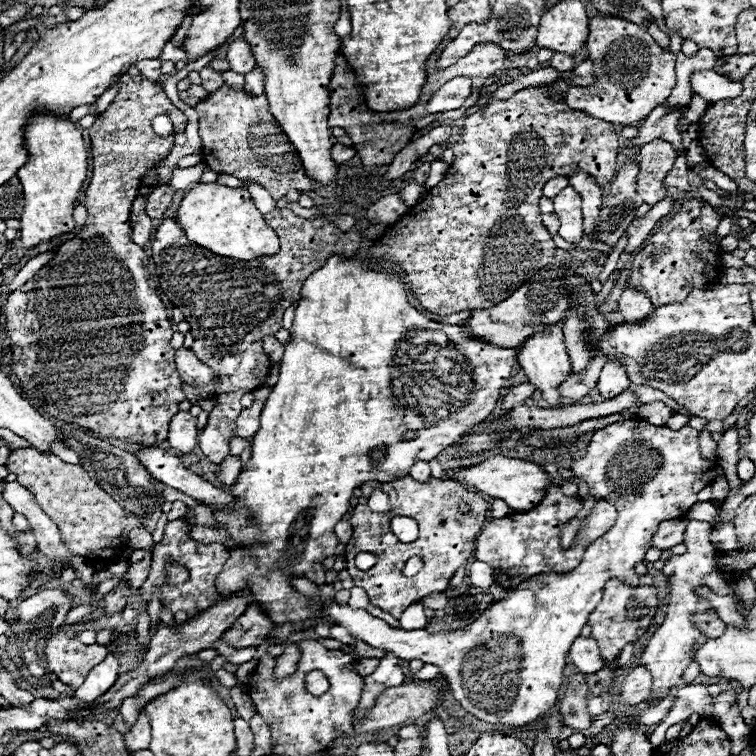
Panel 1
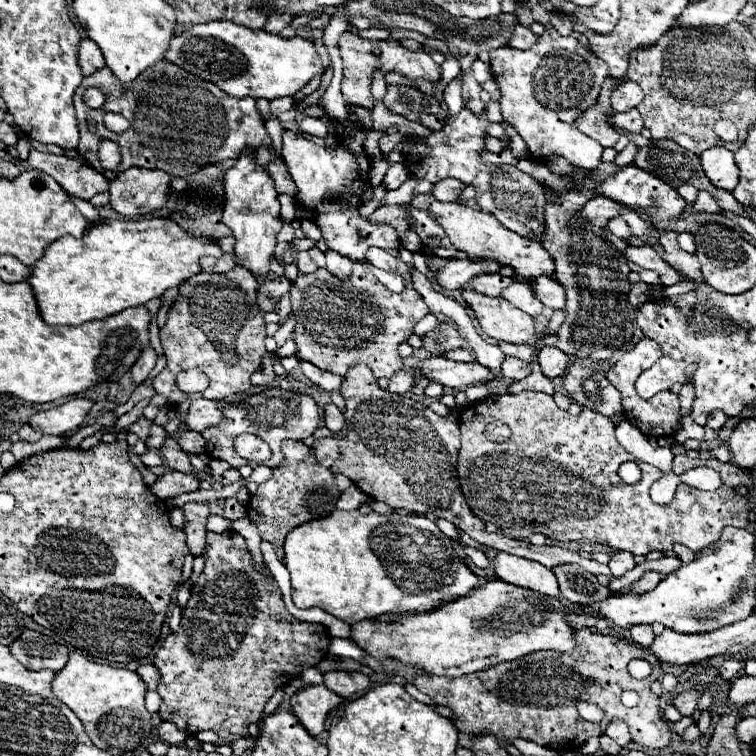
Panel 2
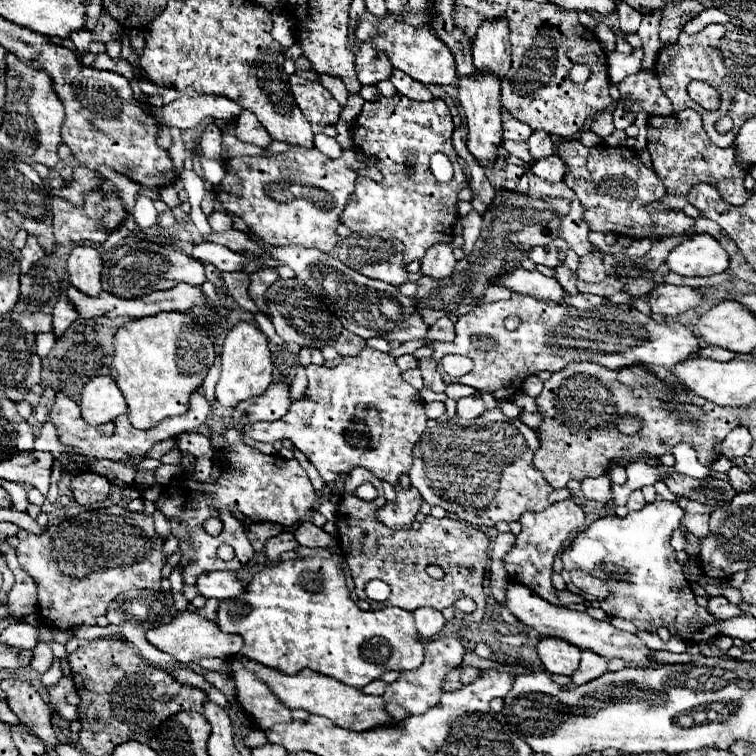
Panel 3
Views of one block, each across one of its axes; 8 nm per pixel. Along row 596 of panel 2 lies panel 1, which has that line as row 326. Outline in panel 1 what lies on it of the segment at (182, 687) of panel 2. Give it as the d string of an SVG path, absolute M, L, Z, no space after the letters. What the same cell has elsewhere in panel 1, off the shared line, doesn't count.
M276 208L270 214L266 214L264 218L280 236L280 252L276 256L260 258L254 262L252 260L238 262L232 258L216 256L216 254L200 248L198 244L188 242L184 236L184 230L176 224L176 216L160 220L154 240L152 240L152 262L156 268L160 288L162 288L164 296L170 300L170 304L174 304L176 308L182 310L184 320L188 320L188 324L190 324L190 332L196 336L192 350L196 352L198 360L204 360L204 364L208 364L212 368L212 374L218 380L218 390L216 390L214 398L218 400L224 396L226 398L224 402L228 404L228 406L214 406L210 410L208 424L198 438L198 446L210 458L212 464L220 464L230 454L228 440L234 438L236 425L232 418L236 418L236 412L238 412L236 408L238 408L240 398L244 394L260 388L266 382L266 376L270 372L272 360L262 348L262 338L266 334L276 334L282 328L282 312L300 300L300 288L302 288L304 280L312 272L316 272L316 268L322 268L324 260L328 260L328 256L354 256L362 244L362 236L356 226L350 232L342 232L326 218L308 220L308 218L294 214L290 208Z

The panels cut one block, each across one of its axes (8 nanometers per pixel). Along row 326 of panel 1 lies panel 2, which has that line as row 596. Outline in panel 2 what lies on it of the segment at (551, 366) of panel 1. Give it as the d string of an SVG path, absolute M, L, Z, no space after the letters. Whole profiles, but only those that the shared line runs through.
M498 552L494 558L494 570L496 576L508 584L536 590L544 596L560 598L556 576L550 568L542 566L540 562L532 562L520 556L512 556L506 552Z

